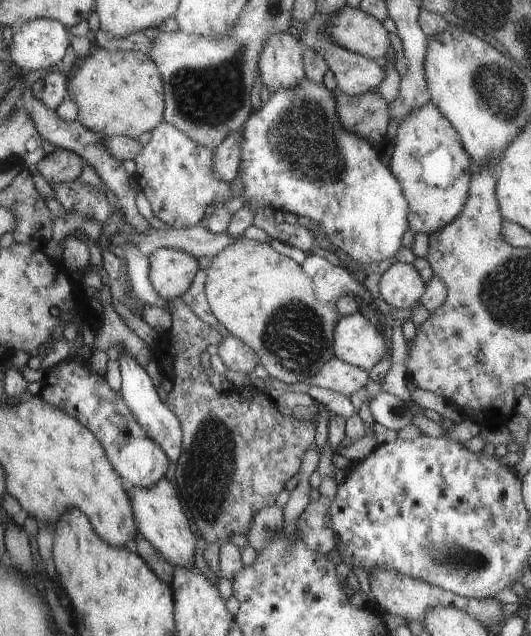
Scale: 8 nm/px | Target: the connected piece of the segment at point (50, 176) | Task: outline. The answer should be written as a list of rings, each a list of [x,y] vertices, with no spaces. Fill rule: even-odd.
[[[56,147],[52,153],[45,155],[33,168],[40,172],[42,178],[45,178],[50,186],[54,186],[54,184],[64,184],[64,182],[78,179],[84,166],[85,161],[76,152]]]

